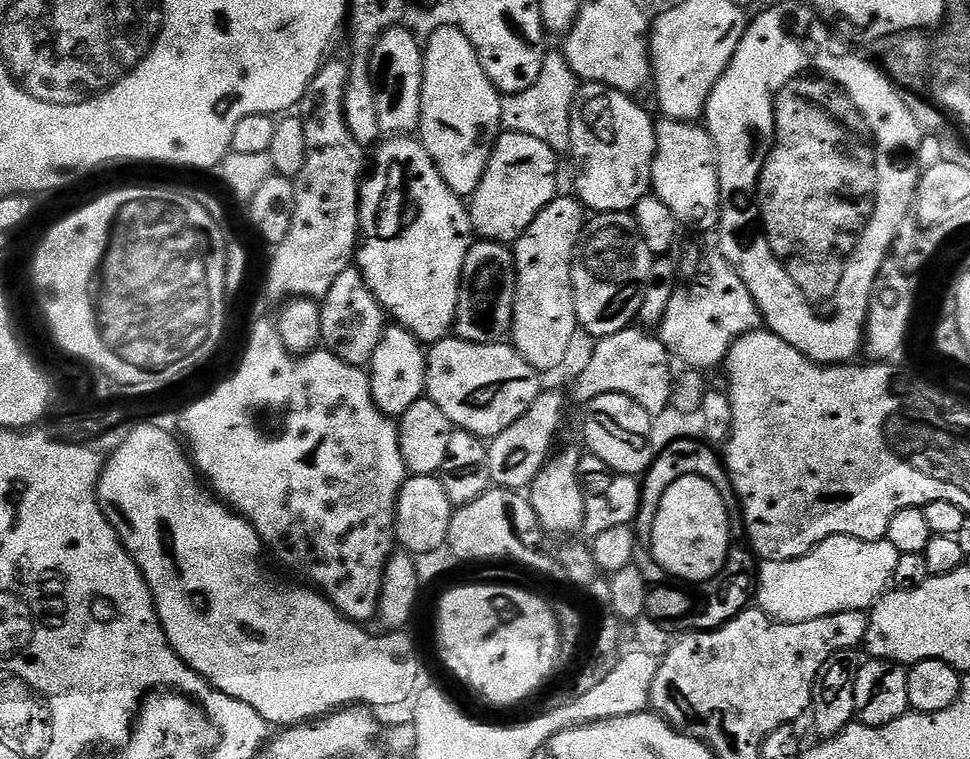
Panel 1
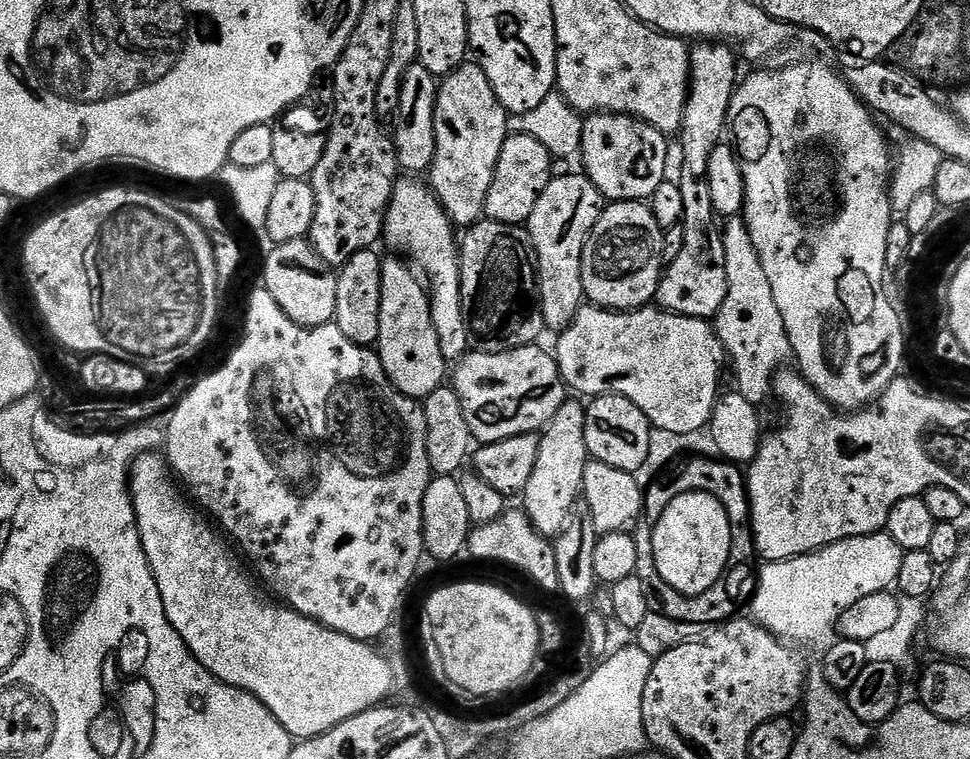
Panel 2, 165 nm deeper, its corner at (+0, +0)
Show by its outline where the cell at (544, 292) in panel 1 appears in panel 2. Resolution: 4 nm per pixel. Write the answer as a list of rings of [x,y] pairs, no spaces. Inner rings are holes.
[[[557,175],[542,190],[534,214],[530,214],[526,231],[530,237],[530,248],[538,273],[538,295],[540,309],[544,315],[545,329],[563,330],[578,314],[585,303],[582,286],[582,250],[598,218],[603,214],[606,201],[587,175]]]

